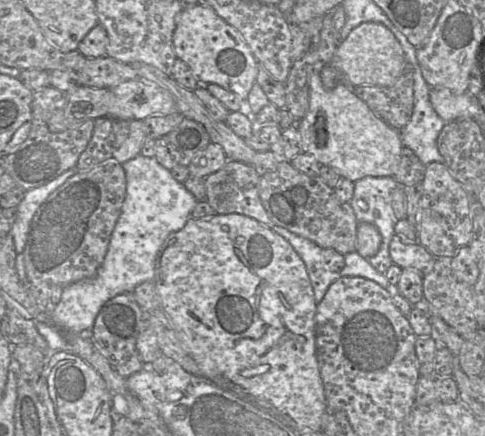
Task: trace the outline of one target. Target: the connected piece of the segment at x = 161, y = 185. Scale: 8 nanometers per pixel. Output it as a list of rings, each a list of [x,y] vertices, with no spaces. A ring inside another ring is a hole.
[[[139,154],[122,166],[126,194],[103,263],[94,277],[63,287],[60,302],[51,311],[51,323],[35,322],[36,329],[52,351],[70,352],[64,332],[79,335],[83,331],[92,331],[97,314],[108,300],[122,293],[132,293],[145,281],[153,281],[155,257],[160,246],[171,233],[186,225],[198,202],[155,157]]]

